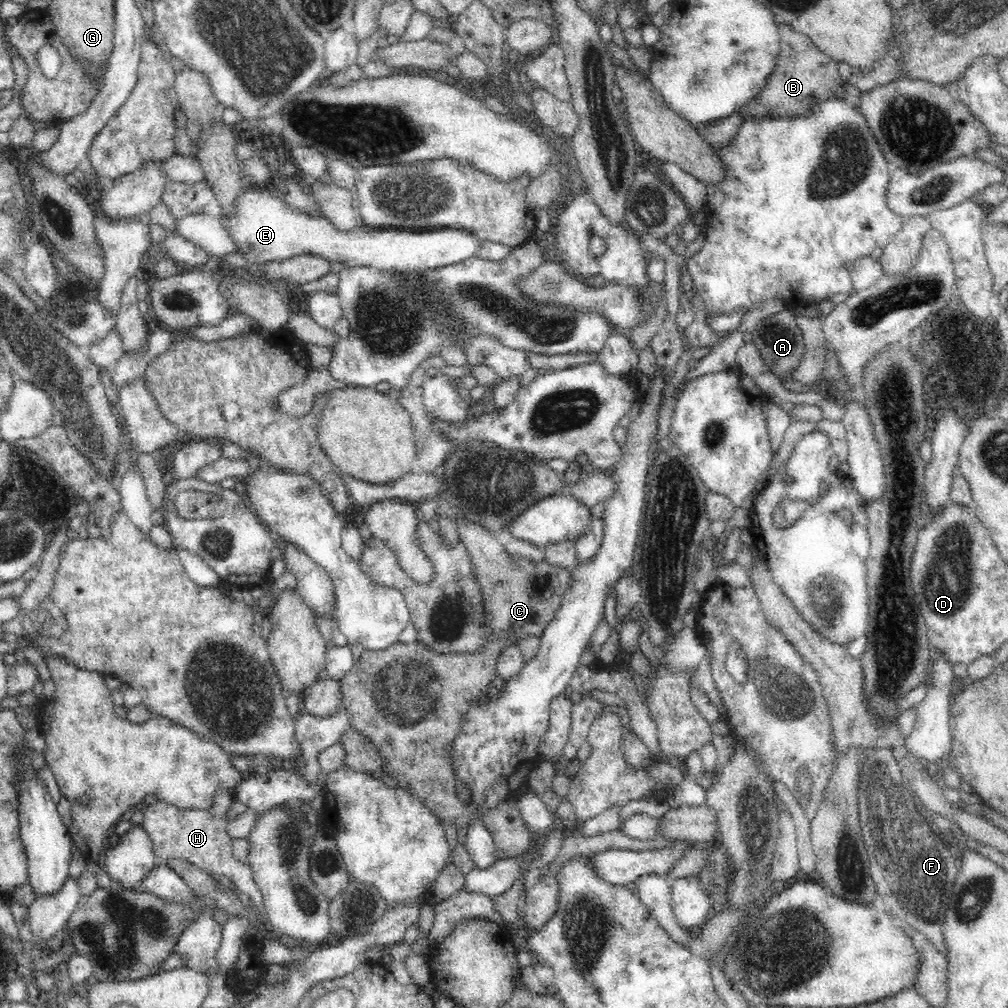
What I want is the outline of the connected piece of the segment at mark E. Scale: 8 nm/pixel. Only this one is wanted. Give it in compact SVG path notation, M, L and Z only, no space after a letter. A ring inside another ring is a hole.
M245 189L236 198L236 210L232 218L222 219L224 228L233 237L236 249L242 253L250 264L256 269L263 262L279 261L301 254L314 254L329 260L330 262L343 262L345 266L360 267L372 266L379 271L421 272L450 266L468 258L478 255L482 242L474 235L464 232L464 230L434 230L434 232L408 232L406 229L398 228L369 228L357 226L350 232L340 232L326 216L310 216L296 212L285 205L270 190L257 192Z

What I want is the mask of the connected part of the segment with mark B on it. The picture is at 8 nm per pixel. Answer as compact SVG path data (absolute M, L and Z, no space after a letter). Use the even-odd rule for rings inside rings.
M778 25L780 54L766 87L752 98L739 113L744 118L760 119L764 116L808 116L807 110L835 96L835 91L844 84L838 72L838 63L820 52L814 43L794 30L790 25Z

